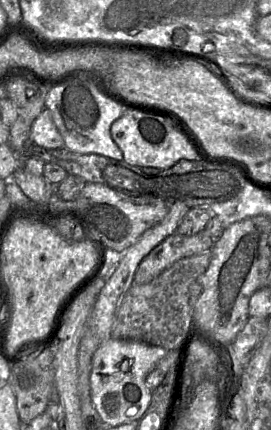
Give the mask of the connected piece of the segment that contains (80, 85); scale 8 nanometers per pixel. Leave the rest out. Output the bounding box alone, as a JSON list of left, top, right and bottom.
[45,74,130,162]

